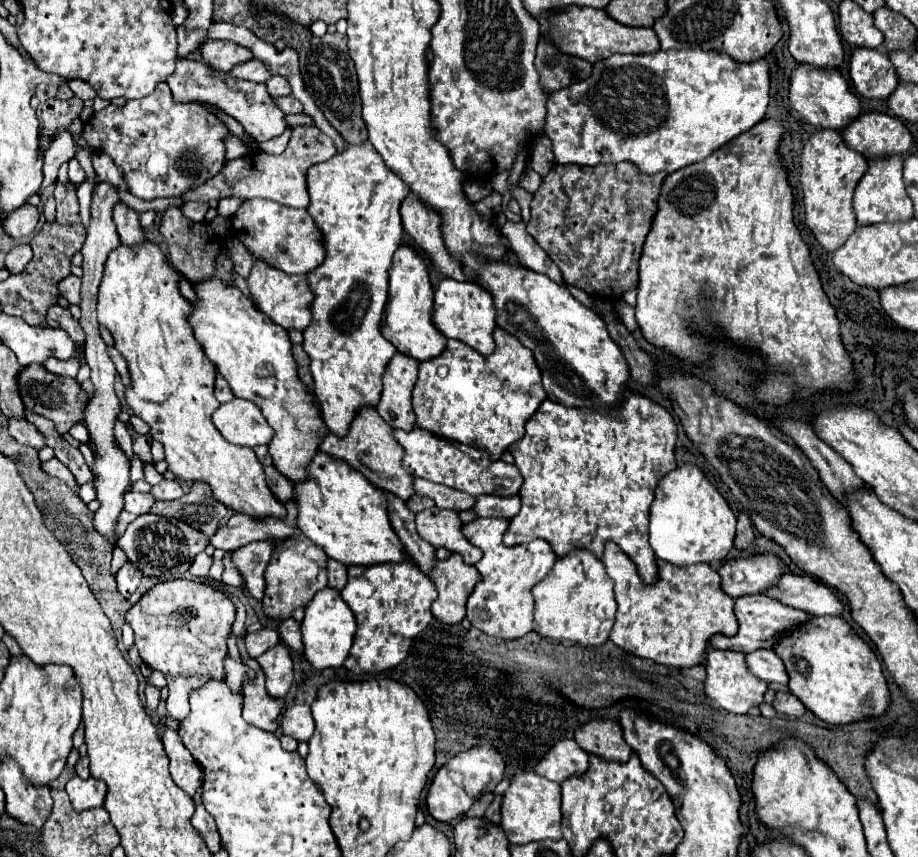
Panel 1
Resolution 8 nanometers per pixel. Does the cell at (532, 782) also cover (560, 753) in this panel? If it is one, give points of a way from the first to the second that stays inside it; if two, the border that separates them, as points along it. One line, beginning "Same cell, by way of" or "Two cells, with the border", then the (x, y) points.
Two cells, with the border (530, 769), (538, 773), (538, 775), (541, 775), (542, 777), (549, 779), (550, 781), (555, 781), (556, 783), (561, 784)

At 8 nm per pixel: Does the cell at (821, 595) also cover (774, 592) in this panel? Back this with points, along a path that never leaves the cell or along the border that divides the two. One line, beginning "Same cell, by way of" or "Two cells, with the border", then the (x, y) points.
Same cell, by way of (816, 600), (799, 600)

